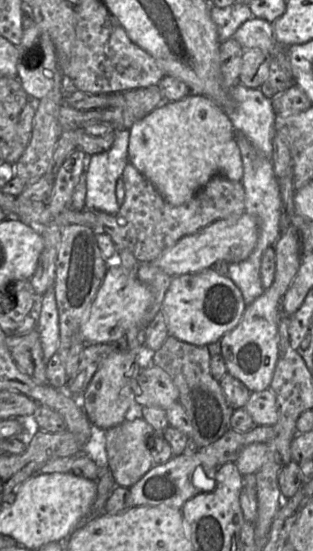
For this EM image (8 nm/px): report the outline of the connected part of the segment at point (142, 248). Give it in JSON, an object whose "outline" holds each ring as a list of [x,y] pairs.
{"outline":[[[128,162],[122,173],[125,185],[125,198],[119,211],[107,214],[96,211],[99,226],[107,233],[118,249],[129,250],[140,263],[150,263],[169,250],[182,237],[195,233],[199,229],[220,219],[239,217],[245,212],[245,190],[241,181],[232,181],[227,177],[217,174],[188,201],[174,206],[168,203],[155,186],[147,180],[132,163]]]}

